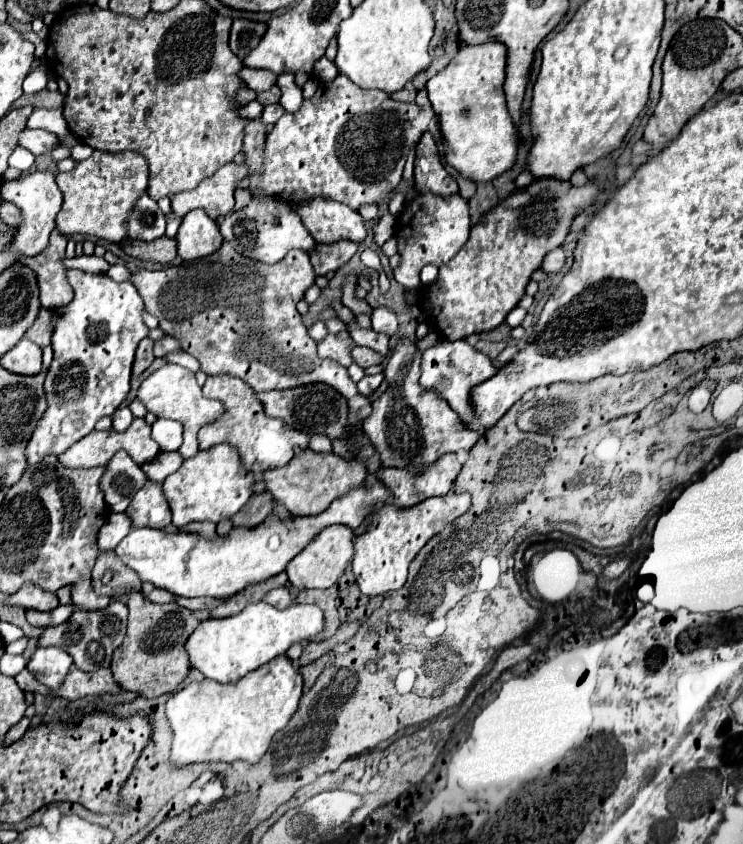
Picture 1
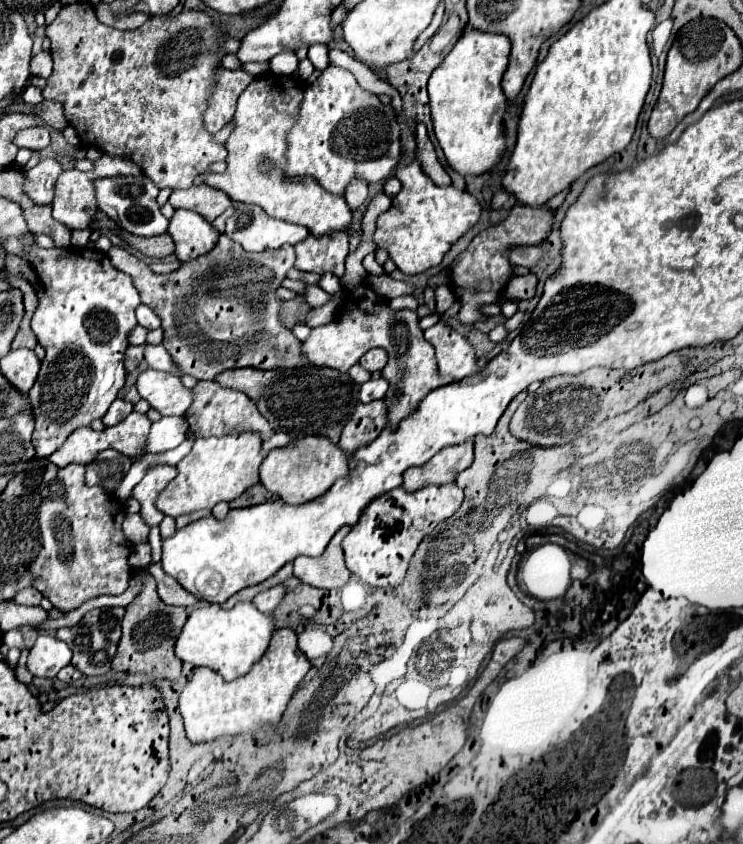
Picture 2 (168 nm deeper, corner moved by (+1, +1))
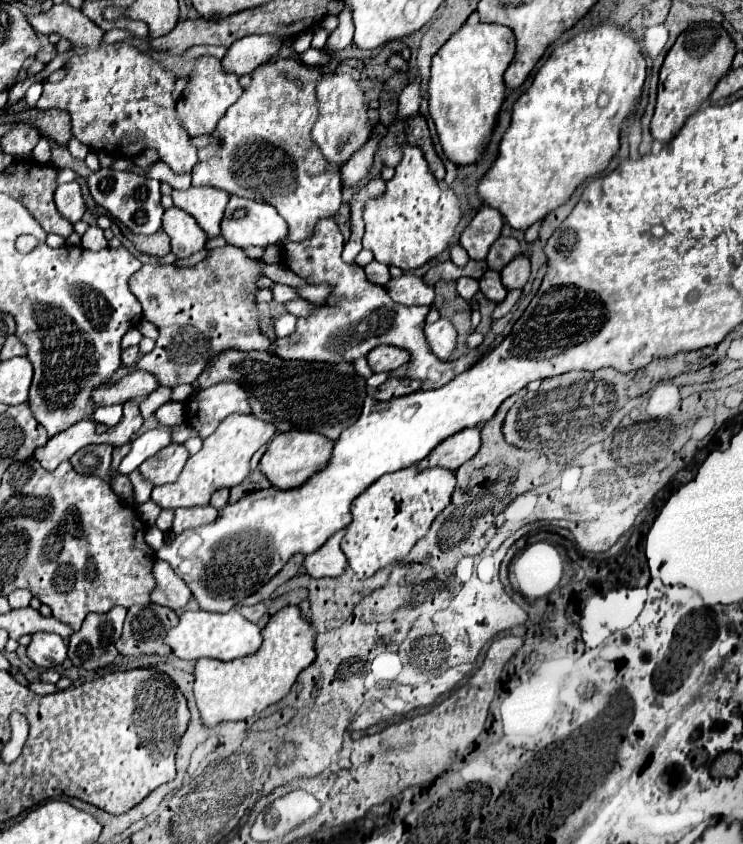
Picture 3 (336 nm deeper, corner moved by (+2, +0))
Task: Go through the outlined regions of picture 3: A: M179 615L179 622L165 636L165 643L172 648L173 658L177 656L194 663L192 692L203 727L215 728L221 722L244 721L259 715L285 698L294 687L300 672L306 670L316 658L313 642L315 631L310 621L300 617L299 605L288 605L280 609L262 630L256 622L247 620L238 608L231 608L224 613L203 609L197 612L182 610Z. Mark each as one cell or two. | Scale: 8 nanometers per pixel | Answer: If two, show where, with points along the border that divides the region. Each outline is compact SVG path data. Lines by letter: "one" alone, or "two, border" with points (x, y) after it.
A: two, border (262, 630), (261, 645), (253, 653), (230, 661), (202, 657), (194, 663)

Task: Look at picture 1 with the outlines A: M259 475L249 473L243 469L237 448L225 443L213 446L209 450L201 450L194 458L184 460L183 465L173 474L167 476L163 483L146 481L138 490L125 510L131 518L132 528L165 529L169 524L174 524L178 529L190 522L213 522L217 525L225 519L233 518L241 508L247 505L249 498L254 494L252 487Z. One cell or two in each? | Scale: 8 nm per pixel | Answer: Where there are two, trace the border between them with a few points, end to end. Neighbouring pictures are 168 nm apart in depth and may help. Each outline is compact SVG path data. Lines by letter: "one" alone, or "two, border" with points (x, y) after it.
A: two, border (162, 483), (161, 491), (168, 504), (172, 523)

